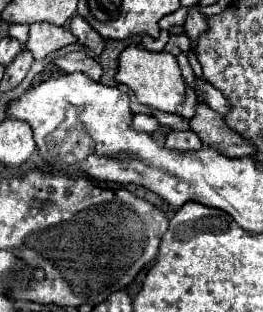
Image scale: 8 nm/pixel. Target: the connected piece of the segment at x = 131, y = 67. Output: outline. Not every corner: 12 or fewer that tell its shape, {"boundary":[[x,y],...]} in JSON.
{"boundary":[[129,45],[115,81],[175,113],[185,95],[175,57]]}

